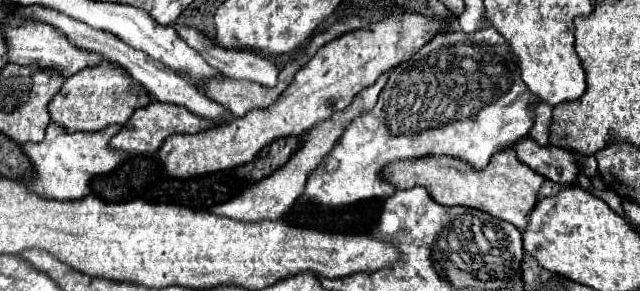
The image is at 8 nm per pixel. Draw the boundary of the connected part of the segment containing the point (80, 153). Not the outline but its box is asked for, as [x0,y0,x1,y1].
[24,123,128,199]

